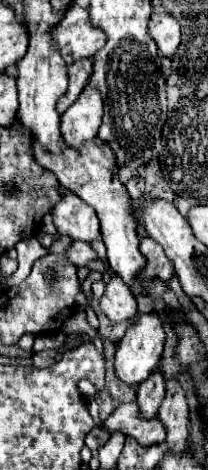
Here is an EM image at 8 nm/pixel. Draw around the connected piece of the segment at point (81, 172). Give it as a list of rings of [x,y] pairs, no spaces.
[[[32,138],[32,148],[34,148],[32,154],[34,154],[36,162],[40,162],[40,166],[54,172],[64,190],[74,192],[76,196],[80,196],[86,204],[90,204],[96,210],[96,216],[100,220],[102,240],[108,250],[106,256],[108,256],[110,270],[114,274],[118,274],[126,284],[132,286],[132,282],[136,280],[140,270],[146,266],[146,258],[142,258],[142,254],[138,250],[140,240],[136,234],[136,222],[132,222],[132,218],[128,218],[128,202],[132,202],[130,194],[128,194],[126,186],[120,182],[120,178],[116,178],[116,164],[112,162],[112,152],[108,150],[108,146],[104,146],[104,142],[100,142],[100,138],[92,138],[92,142],[86,142],[84,146],[80,146],[80,150],[62,142],[60,154],[48,154],[40,146],[40,142],[36,142],[36,138]]]

